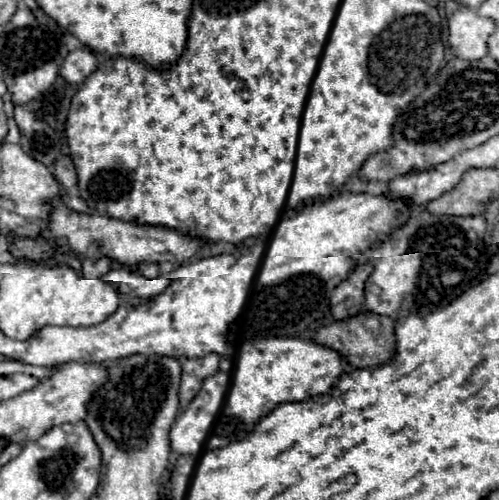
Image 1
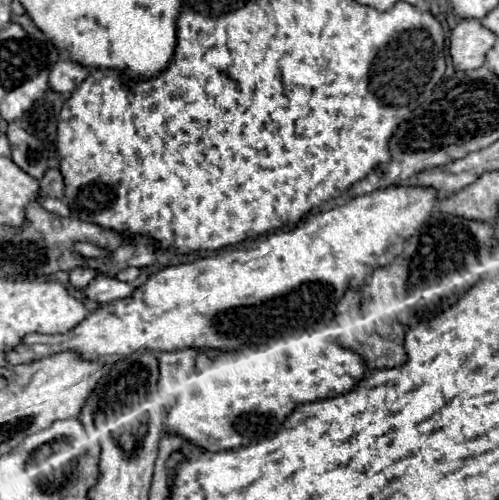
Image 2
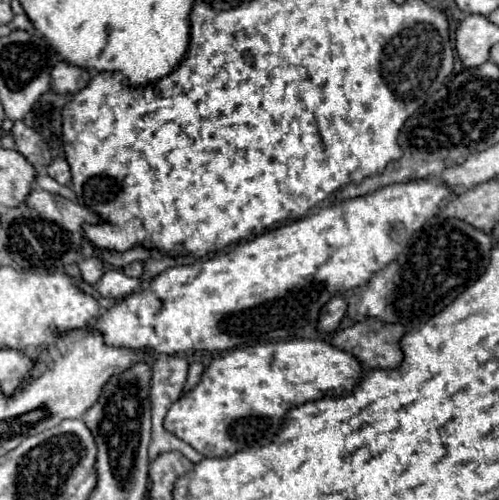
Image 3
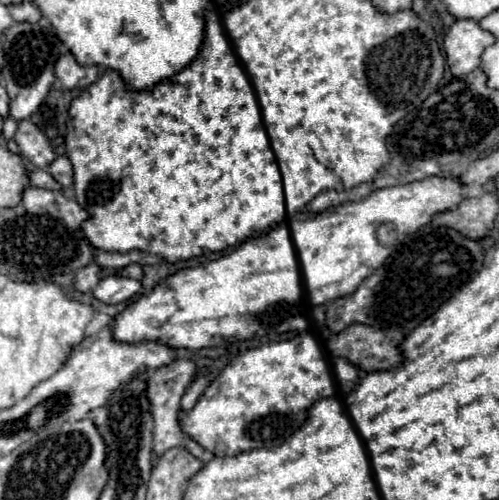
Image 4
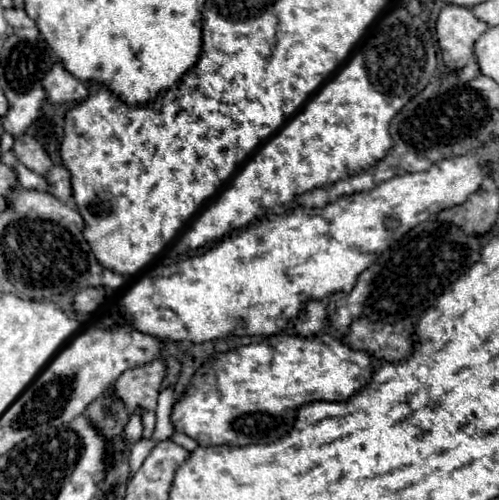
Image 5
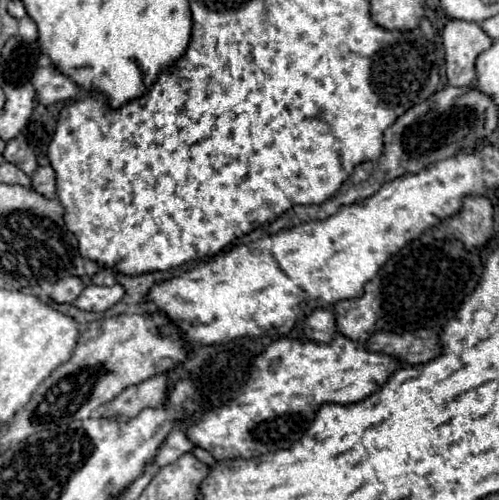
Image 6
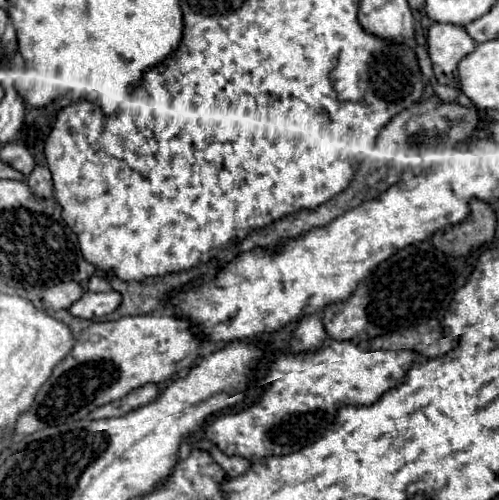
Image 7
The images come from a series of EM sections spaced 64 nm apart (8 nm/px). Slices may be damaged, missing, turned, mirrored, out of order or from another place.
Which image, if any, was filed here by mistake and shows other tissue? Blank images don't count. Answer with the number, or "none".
none

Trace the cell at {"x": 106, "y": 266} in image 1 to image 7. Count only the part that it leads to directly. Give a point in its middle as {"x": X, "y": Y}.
{"x": 61, "y": 296}

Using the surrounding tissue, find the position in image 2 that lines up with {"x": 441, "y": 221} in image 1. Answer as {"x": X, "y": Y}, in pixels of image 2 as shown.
{"x": 453, "y": 221}

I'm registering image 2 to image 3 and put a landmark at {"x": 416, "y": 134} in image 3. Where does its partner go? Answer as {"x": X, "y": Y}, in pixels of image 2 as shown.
{"x": 403, "y": 140}

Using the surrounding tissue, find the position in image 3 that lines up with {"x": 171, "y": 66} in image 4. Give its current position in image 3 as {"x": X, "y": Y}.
{"x": 159, "y": 70}

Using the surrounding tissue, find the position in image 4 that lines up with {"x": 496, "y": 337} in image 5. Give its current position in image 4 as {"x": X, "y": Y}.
{"x": 498, "y": 344}

